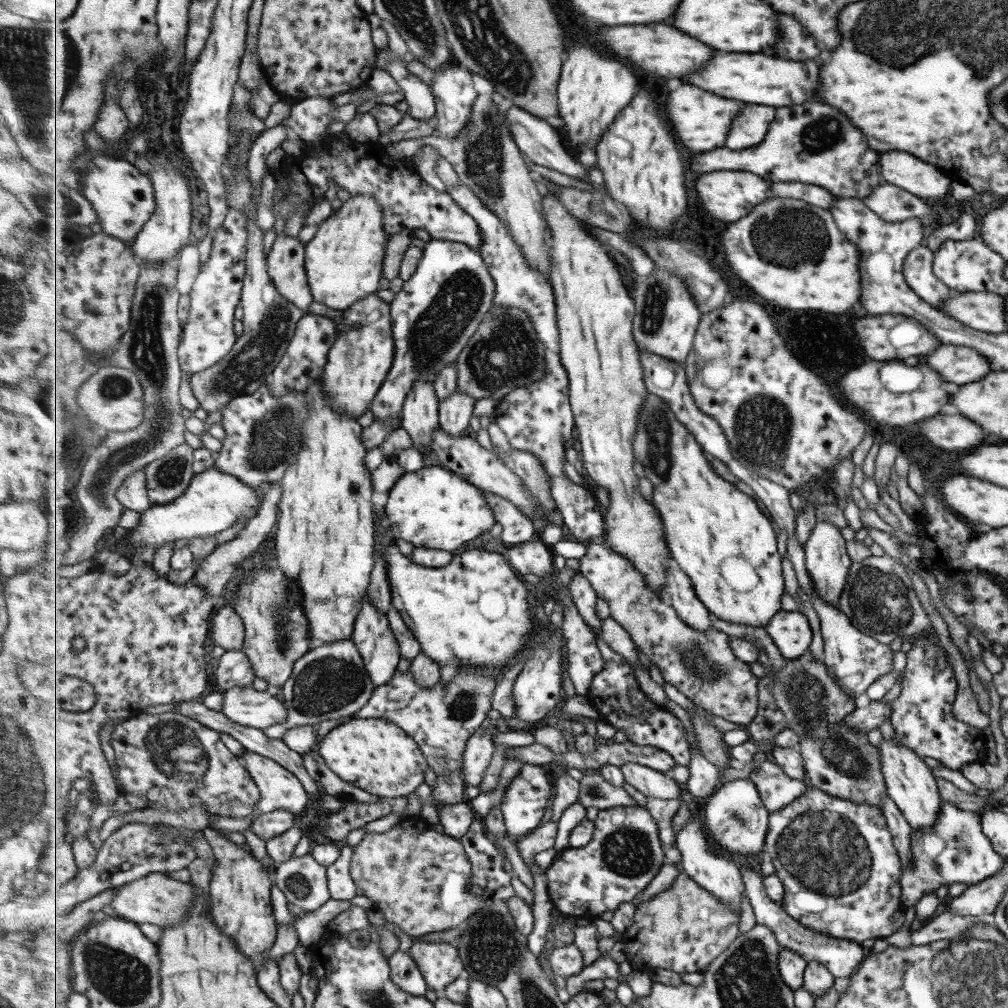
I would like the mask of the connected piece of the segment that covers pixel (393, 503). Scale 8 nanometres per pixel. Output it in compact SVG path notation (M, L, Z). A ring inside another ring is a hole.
M428 465L417 472L405 472L387 494L385 513L391 522L390 527L394 538L402 538L414 547L447 550L455 554L465 550L465 546L471 540L489 532L497 523L495 516L493 516L493 509L486 501L485 492L473 483L467 482L464 477L443 466Z

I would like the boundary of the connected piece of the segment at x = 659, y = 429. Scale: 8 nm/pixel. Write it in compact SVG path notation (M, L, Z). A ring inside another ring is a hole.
M648 393L638 419L634 444L637 462L645 464L645 478L654 486L651 502L660 510L672 558L691 577L697 596L712 614L727 622L767 628L773 617L782 611L782 600L787 593L783 555L778 547L779 530L773 519L757 499L716 473L704 447L663 398Z

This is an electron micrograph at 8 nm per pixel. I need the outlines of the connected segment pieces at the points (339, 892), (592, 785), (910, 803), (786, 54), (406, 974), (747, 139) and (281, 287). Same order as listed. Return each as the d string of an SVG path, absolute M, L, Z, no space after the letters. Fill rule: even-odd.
M347 844L342 845L341 858L335 864L328 866L329 888L333 899L351 900L359 892L359 887L350 871L354 848Z
M601 773L581 778L578 801L587 808L594 806L599 810L638 805L638 802L631 797L627 790L607 782Z
M881 738L881 743L877 745L877 754L880 758L879 770L883 776L885 794L895 803L907 824L912 830L923 830L934 824L940 809L940 796L930 768L913 751L895 741L895 738L887 741Z
M779 13L778 18L781 18L781 38L775 44L775 56L797 62L813 60L819 54L813 40L814 35L795 15Z
M404 946L400 947L389 961L393 982L401 990L413 996L424 997L427 994L428 984L418 967L418 962L410 955L410 951L407 952Z
M745 104L741 114L733 120L733 130L729 132L727 146L731 150L745 150L761 144L769 132L769 124L775 120L773 106Z
M282 233L268 253L269 275L281 295L309 314L319 312L306 270L307 245Z

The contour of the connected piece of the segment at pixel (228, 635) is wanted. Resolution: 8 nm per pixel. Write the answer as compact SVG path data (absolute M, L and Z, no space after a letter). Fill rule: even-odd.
M221 603L217 614L213 617L212 644L221 646L225 652L242 650L246 639L244 619L231 604Z

